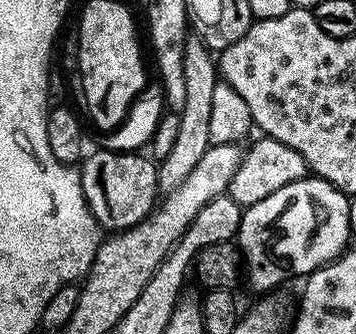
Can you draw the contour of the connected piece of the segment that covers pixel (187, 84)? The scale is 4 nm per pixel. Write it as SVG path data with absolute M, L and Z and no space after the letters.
M186 35L181 59L183 78L180 87L180 91L185 92L185 97L181 100L181 108L179 107L179 130L171 154L167 154L167 158L157 164L157 187L162 193L179 186L179 182L183 182L183 178L187 178L187 174L191 174L191 170L198 165L199 158L207 154L211 144L211 101L215 95L215 86L219 83L217 64L213 59L214 53L197 35Z

